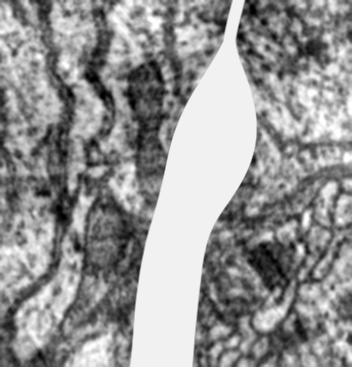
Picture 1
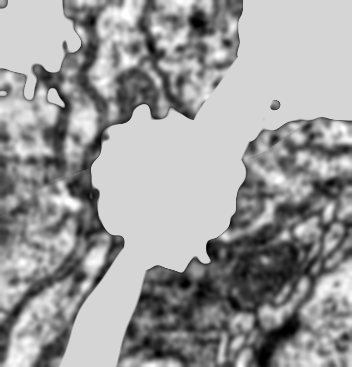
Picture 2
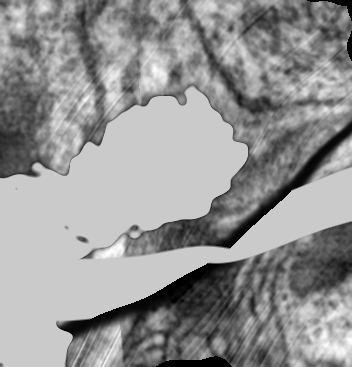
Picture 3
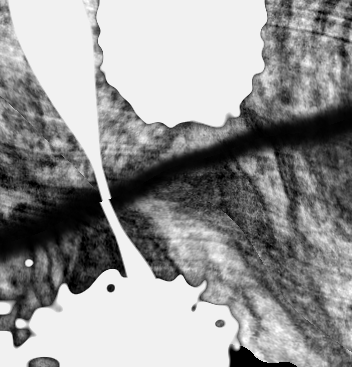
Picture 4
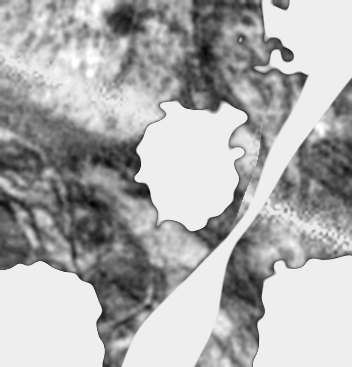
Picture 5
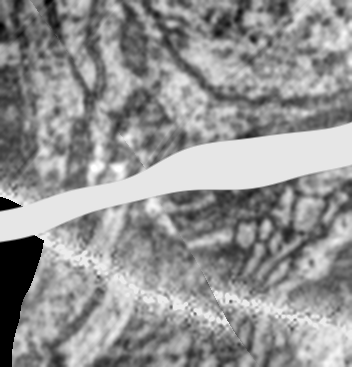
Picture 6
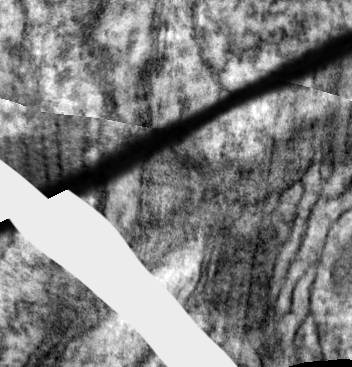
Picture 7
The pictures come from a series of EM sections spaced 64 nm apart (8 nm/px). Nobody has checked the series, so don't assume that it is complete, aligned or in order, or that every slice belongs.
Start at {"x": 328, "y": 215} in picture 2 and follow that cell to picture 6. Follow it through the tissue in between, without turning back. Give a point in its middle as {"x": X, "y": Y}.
{"x": 267, "y": 226}

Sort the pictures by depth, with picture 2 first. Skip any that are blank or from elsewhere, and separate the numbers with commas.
2, 1, 6, 3, 7, 4, 5

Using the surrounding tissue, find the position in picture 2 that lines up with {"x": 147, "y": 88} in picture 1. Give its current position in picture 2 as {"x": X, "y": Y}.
{"x": 138, "y": 93}

